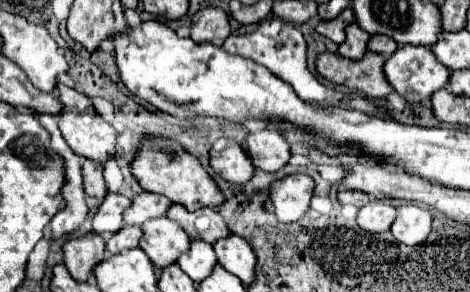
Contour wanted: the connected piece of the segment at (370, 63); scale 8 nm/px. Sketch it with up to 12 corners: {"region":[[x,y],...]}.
{"region":[[323,53],[317,71],[331,83],[385,99],[393,87],[385,57],[363,61]]}

